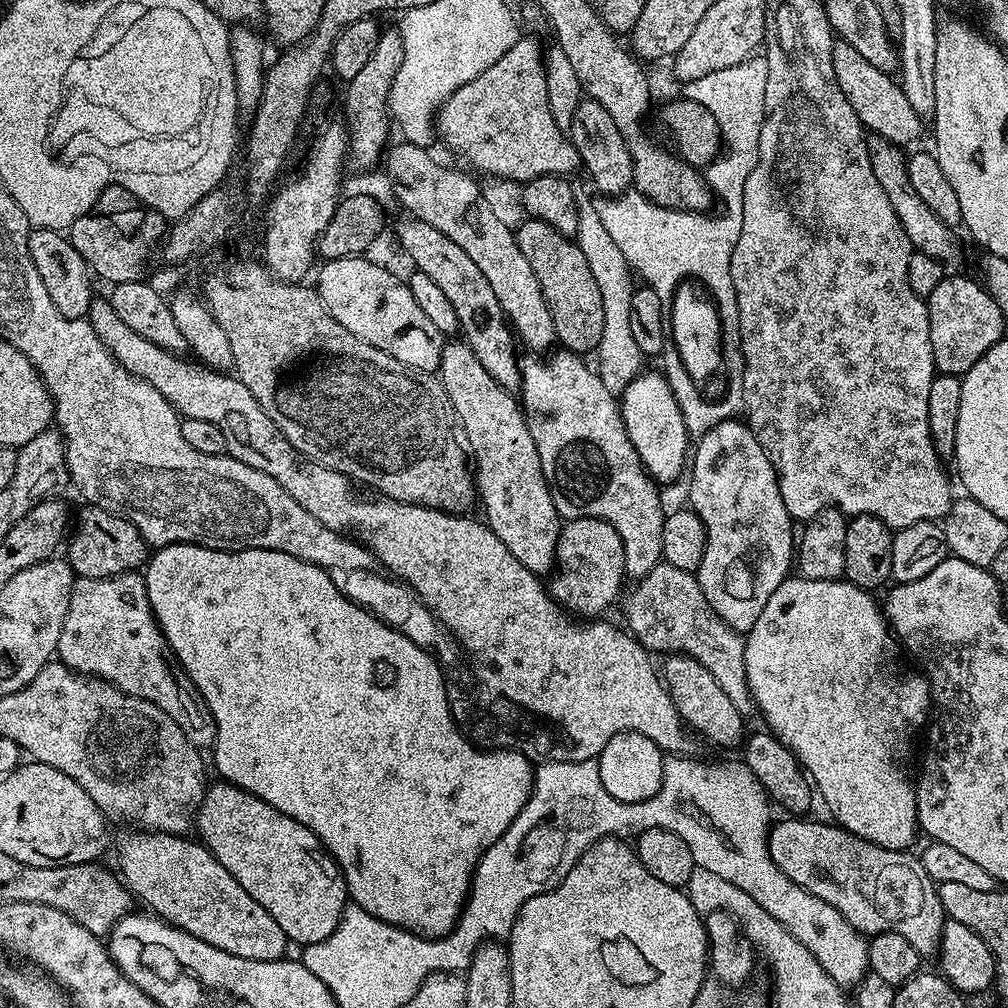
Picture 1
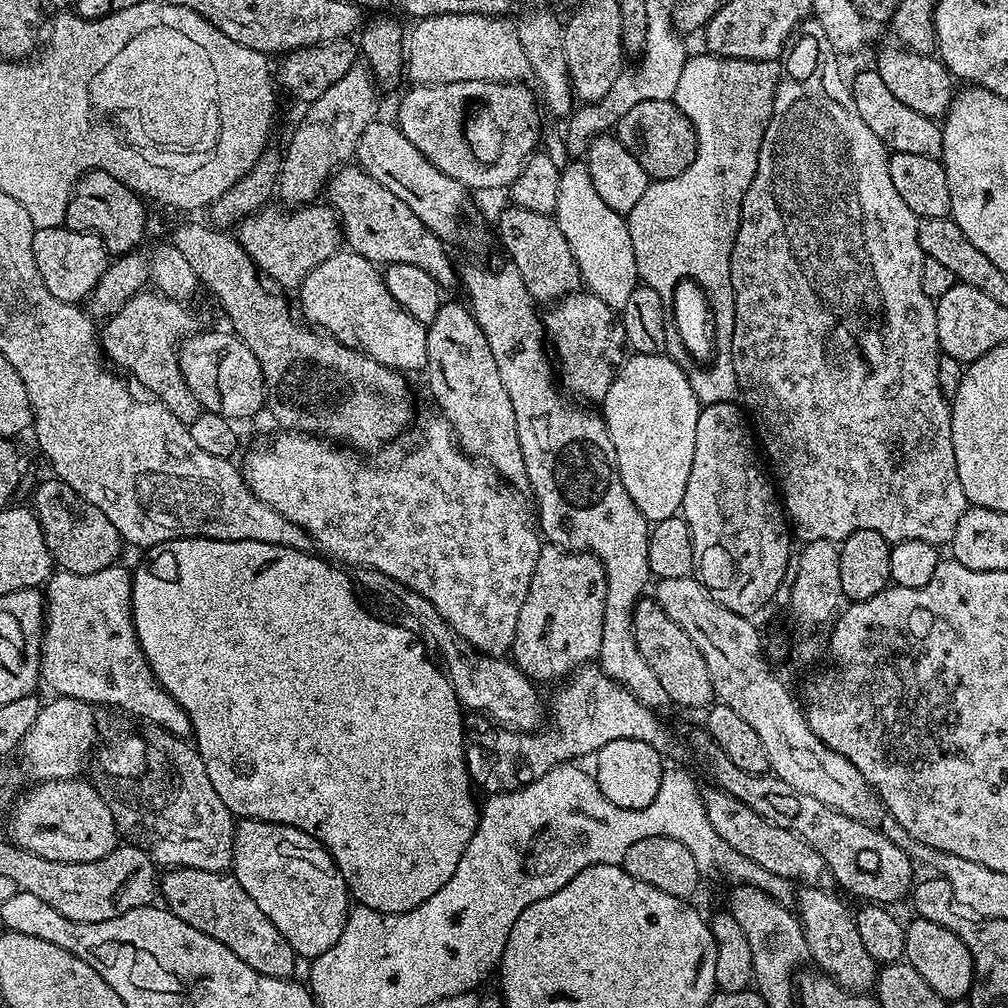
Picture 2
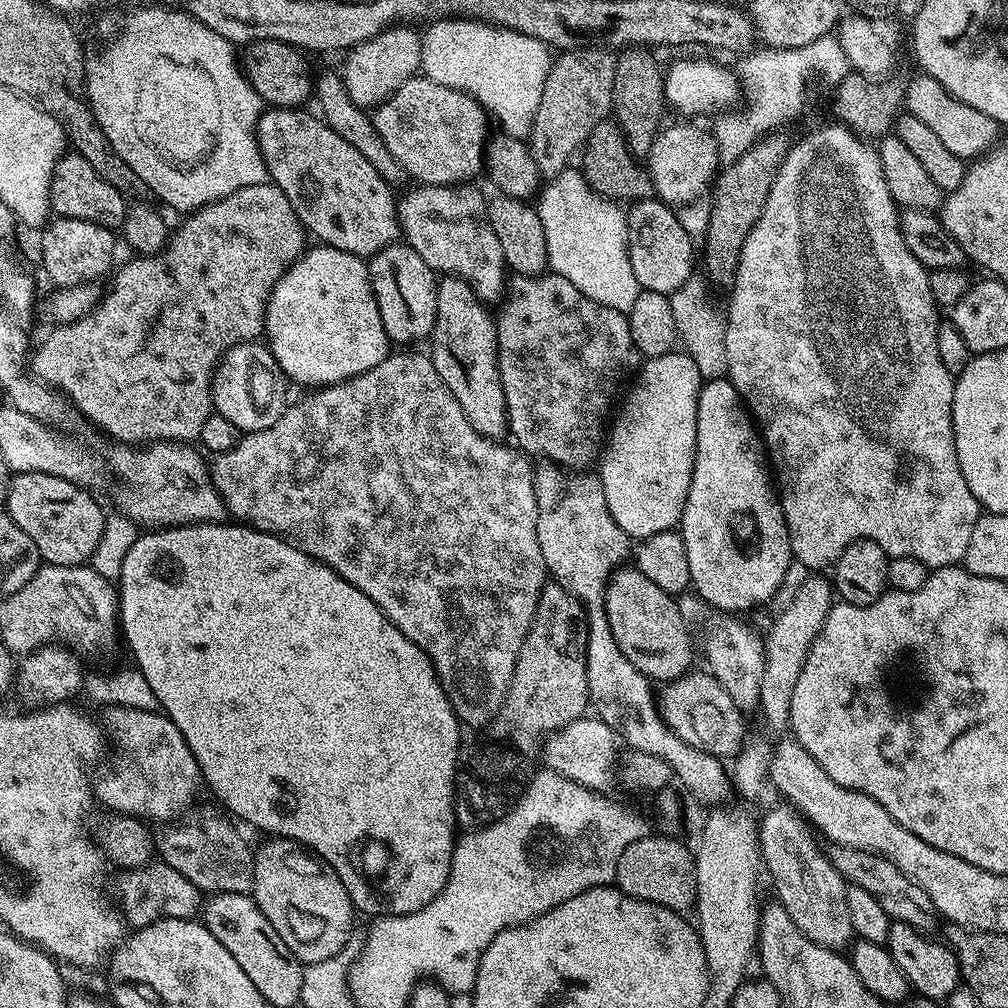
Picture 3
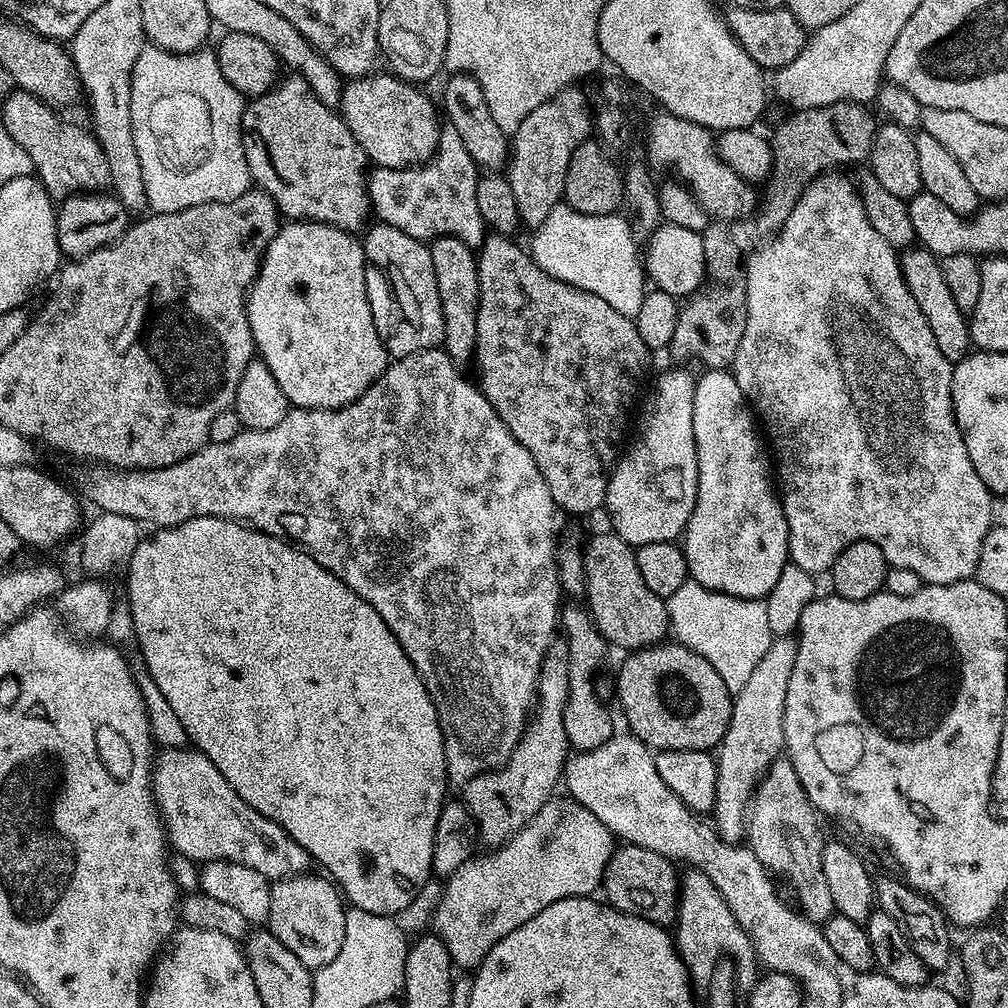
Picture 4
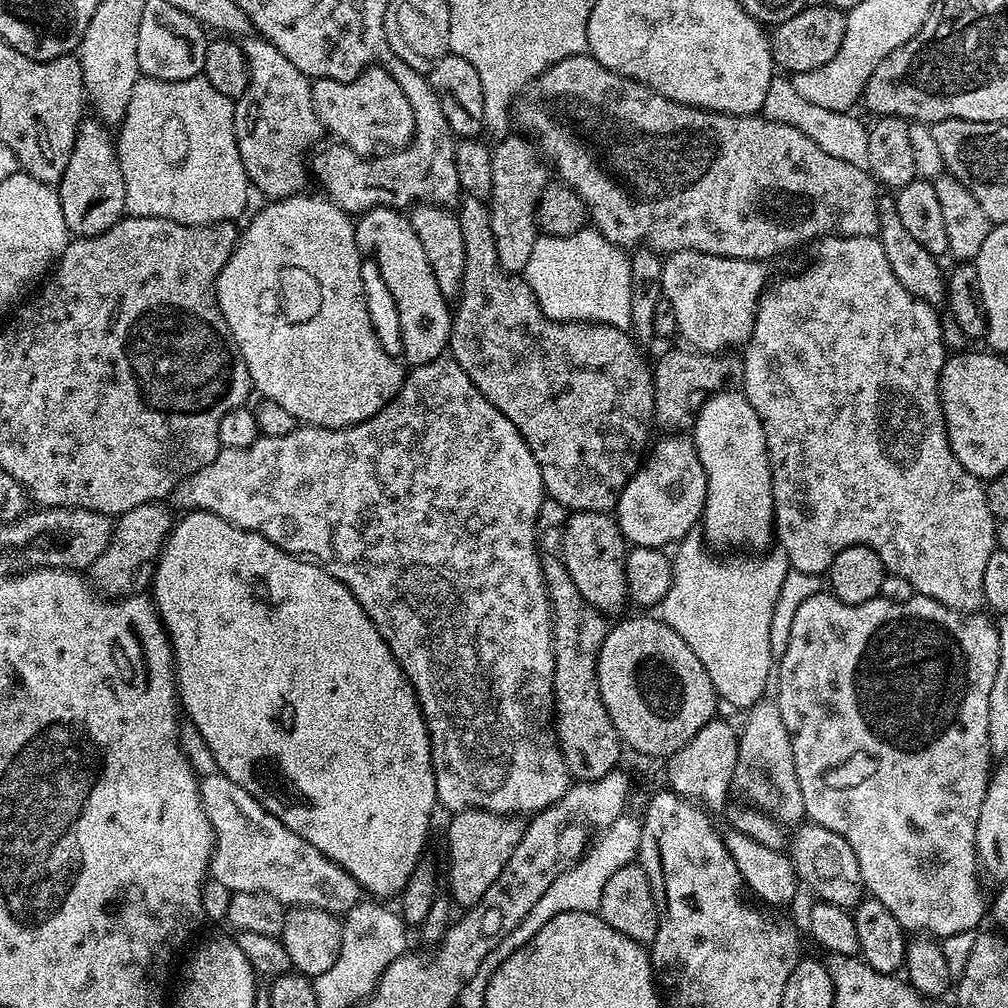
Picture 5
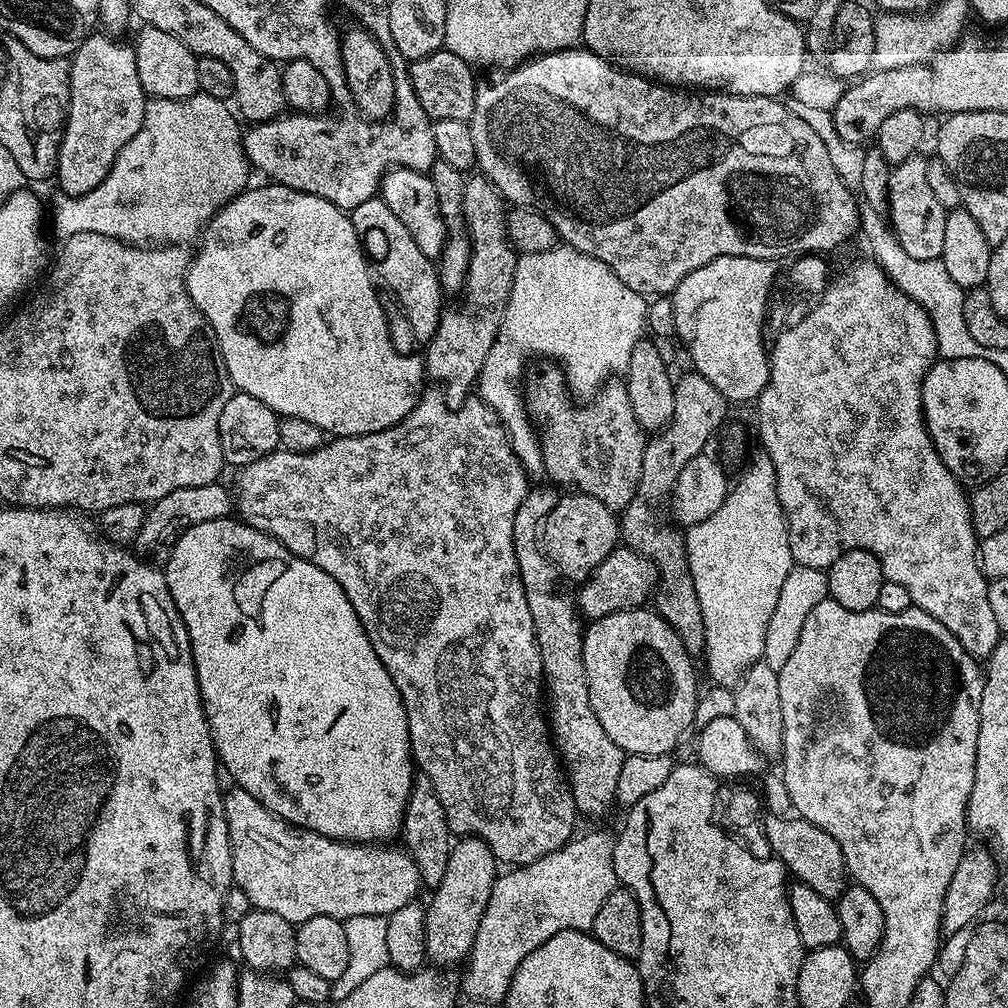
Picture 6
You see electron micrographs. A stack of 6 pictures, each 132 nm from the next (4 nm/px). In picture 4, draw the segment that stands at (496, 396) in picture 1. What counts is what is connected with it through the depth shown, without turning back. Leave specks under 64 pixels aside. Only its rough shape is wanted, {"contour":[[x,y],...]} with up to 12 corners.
{"contour":[[453,236],[430,244],[442,347],[476,354],[477,253]]}

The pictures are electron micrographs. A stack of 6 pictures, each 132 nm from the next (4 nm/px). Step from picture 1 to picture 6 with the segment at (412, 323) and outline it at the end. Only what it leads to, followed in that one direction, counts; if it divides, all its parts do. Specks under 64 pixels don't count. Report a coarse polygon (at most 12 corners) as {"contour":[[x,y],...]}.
{"contour":[[245,188],[184,279],[235,391],[332,438],[414,410],[345,209]]}

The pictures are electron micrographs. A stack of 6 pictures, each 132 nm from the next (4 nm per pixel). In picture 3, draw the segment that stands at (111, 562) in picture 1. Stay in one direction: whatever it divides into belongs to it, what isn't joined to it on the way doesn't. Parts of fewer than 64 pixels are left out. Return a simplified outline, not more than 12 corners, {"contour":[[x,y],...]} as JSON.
{"contour":[[17,472],[6,515],[44,564],[91,561],[106,512],[89,489]]}

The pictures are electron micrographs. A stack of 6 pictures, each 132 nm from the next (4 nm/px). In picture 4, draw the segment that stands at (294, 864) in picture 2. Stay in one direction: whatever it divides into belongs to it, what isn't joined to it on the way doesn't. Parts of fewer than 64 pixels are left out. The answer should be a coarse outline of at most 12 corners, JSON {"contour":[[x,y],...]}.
{"contour":[[327,875],[272,884],[267,931],[315,970],[338,955],[346,900]]}

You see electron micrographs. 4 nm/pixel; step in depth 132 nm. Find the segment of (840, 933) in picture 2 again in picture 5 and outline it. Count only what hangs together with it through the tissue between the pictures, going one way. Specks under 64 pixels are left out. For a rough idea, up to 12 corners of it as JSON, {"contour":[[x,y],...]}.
{"contour":[[775,699],[747,709],[731,791],[780,826],[805,819]]}

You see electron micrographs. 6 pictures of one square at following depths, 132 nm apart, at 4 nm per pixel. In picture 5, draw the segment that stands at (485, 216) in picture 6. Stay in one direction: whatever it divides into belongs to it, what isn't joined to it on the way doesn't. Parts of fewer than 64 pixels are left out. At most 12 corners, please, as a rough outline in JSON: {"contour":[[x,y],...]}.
{"contour":[[537,145],[492,148],[488,221],[500,269],[523,273],[550,183]]}

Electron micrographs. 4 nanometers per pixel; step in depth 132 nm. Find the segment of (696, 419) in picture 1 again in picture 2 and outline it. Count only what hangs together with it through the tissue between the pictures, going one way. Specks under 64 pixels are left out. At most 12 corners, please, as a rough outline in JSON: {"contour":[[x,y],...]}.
{"contour":[[689,55],[672,95],[696,160],[626,216],[665,297],[688,273],[715,353],[664,355],[701,406],[738,396],[730,258],[782,71]]}

